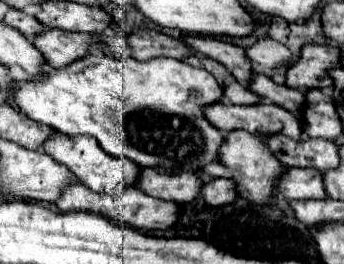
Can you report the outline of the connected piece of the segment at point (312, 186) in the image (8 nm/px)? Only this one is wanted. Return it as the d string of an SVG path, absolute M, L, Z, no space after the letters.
M287 168L277 180L277 192L289 200L319 200L327 196L323 188L323 174L309 168Z

